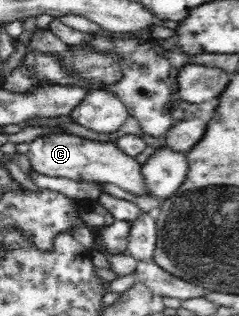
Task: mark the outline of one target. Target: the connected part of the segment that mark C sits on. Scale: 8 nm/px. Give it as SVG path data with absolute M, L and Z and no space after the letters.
M71 133L49 134L37 137L30 142L27 156L33 171L37 174L115 184L134 196L156 198L146 187L148 184L142 175L143 166L132 156L125 155L116 143L97 142Z

